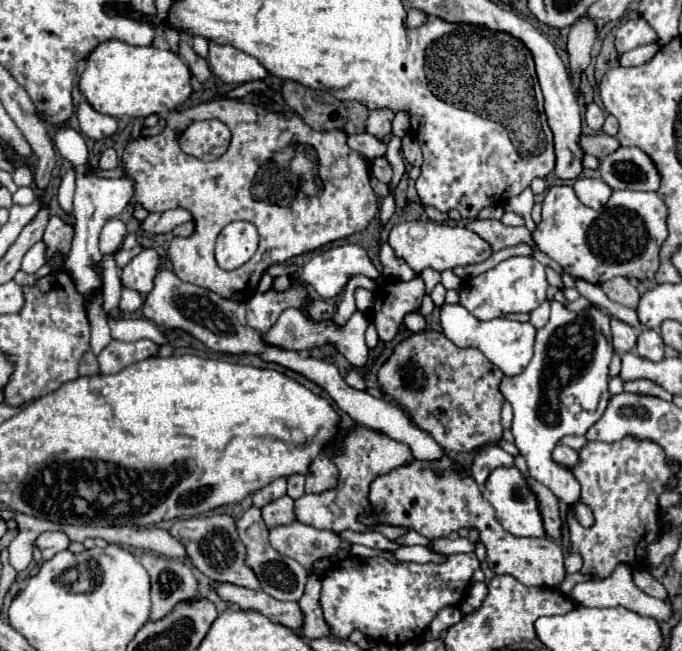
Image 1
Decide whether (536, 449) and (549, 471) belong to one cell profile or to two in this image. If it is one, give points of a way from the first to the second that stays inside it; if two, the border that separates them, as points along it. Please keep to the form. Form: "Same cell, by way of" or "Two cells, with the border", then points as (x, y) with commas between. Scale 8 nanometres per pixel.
Same cell, by way of (543, 461)

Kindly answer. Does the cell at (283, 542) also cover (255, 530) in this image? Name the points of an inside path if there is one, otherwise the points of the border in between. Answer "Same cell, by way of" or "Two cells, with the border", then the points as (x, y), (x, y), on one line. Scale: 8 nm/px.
Two cells, with the border (270, 530), (268, 538), (271, 545), (281, 555), (295, 559), (295, 561), (298, 561), (310, 572)

